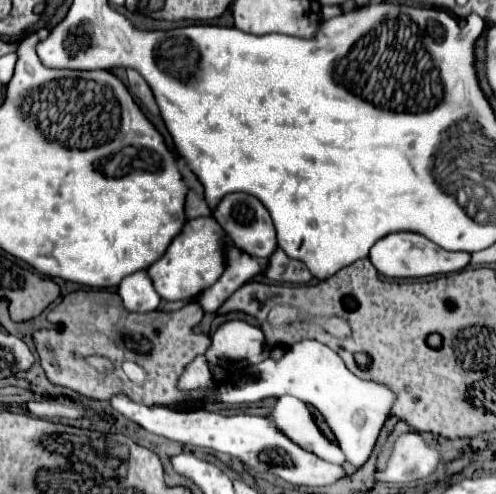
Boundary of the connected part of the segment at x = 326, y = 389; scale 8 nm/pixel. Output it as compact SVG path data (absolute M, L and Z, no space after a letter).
M301 340L291 346L281 360L267 358L261 364L249 366L241 378L217 384L217 388L213 388L211 396L207 396L205 402L245 404L269 396L279 398L281 394L291 394L301 402L317 408L331 428L347 462L351 462L355 468L361 468L369 458L395 400L395 394L387 386L361 380L353 372L349 372L339 354L335 354L325 344L317 340Z

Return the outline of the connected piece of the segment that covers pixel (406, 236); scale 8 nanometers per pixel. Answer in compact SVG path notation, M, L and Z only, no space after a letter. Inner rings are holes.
M393 232L377 240L369 252L373 266L391 278L421 278L421 276L435 276L435 274L451 274L461 272L469 266L471 254L469 252L447 252L435 246L431 240L417 232Z

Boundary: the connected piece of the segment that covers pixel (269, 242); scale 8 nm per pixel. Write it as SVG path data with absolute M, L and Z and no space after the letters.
M229 194L221 200L221 204L213 212L213 216L219 222L219 226L227 232L227 236L235 242L235 246L241 248L243 252L247 252L249 256L271 258L271 254L277 250L277 240L275 240L275 230L273 230L271 216L255 196Z

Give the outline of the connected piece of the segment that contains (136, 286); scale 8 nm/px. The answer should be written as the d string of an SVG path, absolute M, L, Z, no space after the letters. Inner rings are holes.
M145 270L123 278L121 284L117 286L117 294L121 296L129 312L141 312L141 314L153 312L159 308L159 302L161 302Z

